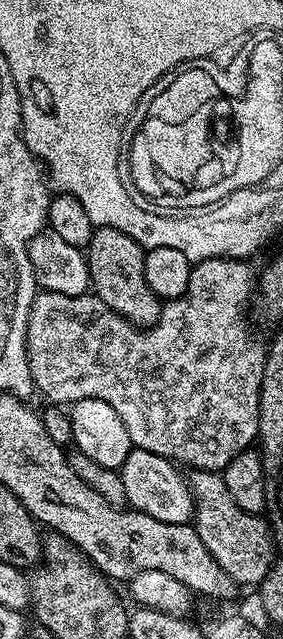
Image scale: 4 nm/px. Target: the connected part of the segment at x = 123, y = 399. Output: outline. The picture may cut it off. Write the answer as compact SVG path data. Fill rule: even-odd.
M212 257L206 261L196 262L190 271L190 282L187 283L187 289L178 298L166 300L161 306L157 324L145 328L132 325L118 313L111 311L111 307L107 307L107 303L103 303L103 299L99 299L92 292L83 295L38 292L37 298L31 303L29 326L25 336L27 359L34 390L38 394L42 393L47 400L58 401L64 407L83 399L103 399L108 406L115 409L116 414L126 425L127 434L130 436L130 443L133 447L151 451L155 455L163 455L182 466L189 465L190 470L206 469L212 473L221 473L227 467L227 463L231 463L231 459L235 459L235 455L246 452L256 442L257 428L259 427L259 383L263 383L266 346L264 344L256 345L249 338L249 333L245 330L245 317L241 314L245 309L245 304L248 301L250 304L255 293L255 271L253 275L253 269L249 264L248 260L236 257Z

